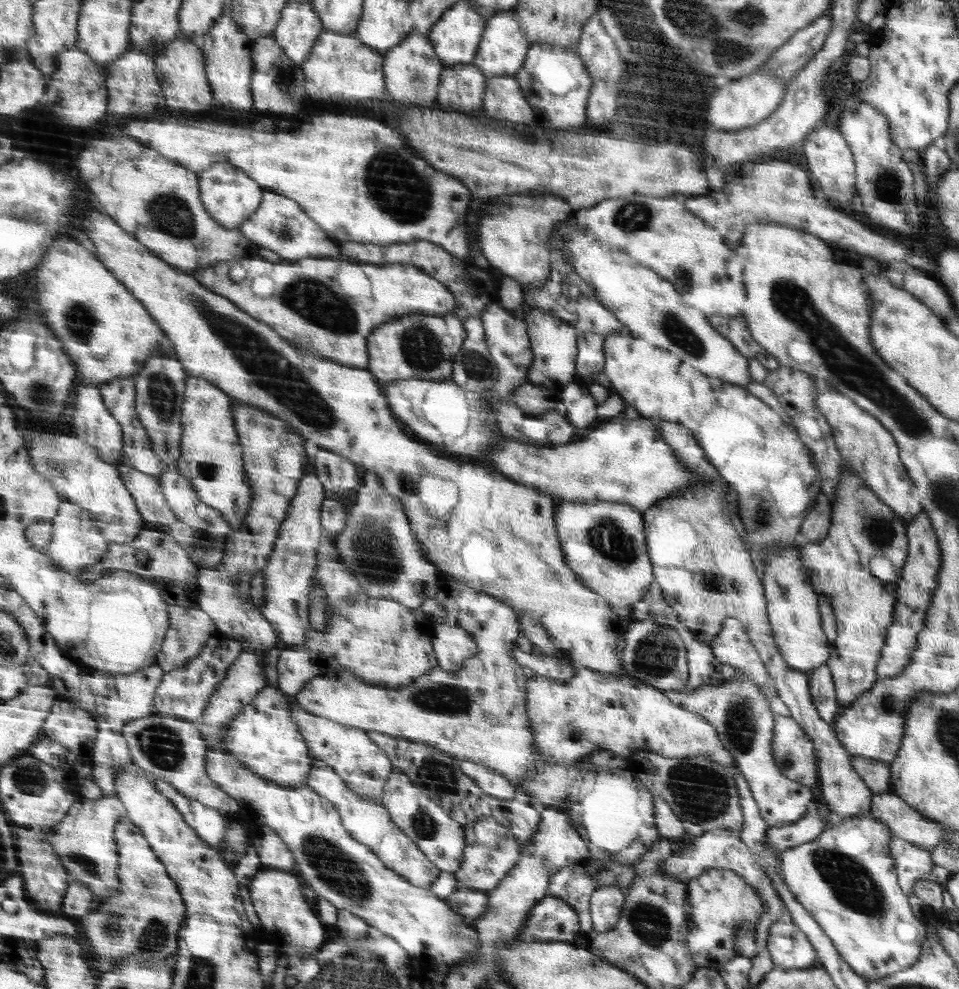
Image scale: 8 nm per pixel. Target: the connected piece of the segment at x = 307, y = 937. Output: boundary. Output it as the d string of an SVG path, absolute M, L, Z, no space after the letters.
M262 865L257 870L256 876L252 878L252 882L252 885L247 886L252 906L263 928L274 935L280 953L308 956L318 952L326 940L326 932L324 932L322 922L316 918L312 908L306 904L304 894L300 894L300 882L294 876L294 872Z

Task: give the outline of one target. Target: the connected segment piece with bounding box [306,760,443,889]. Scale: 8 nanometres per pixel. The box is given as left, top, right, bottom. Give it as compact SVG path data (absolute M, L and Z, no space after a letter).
M320 760L314 762L314 768L311 771L311 777L307 784L312 787L318 795L330 799L341 816L341 823L345 830L359 839L366 846L371 847L380 857L381 861L390 870L397 871L404 875L413 886L428 889L437 878L443 875L439 868L436 868L429 858L417 847L413 841L397 824L394 824L392 816L380 802L373 802L373 799L362 798L358 792L350 791L345 780L334 771L329 764Z

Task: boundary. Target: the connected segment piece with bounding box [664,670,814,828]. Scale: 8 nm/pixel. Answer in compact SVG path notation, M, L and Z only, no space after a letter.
M739 670L732 678L724 678L718 686L702 685L693 691L678 689L665 690L664 693L674 703L700 714L716 727L721 741L732 752L738 770L748 780L753 798L769 828L788 826L812 811L814 800L810 788L786 778L776 764L772 745L776 714L757 683Z

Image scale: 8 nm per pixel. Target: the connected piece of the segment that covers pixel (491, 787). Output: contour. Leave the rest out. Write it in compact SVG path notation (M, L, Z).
M464 761L461 764L461 771L470 776L470 780L474 780L474 784L478 784L490 796L496 796L498 799L512 799L517 796L516 787L498 770L472 761Z

